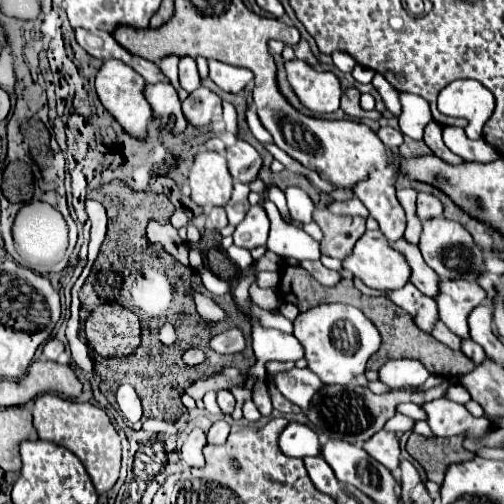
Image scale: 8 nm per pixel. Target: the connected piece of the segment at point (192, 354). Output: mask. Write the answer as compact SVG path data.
M187 349L183 353L183 363L193 367L193 365L201 365L205 361L205 353L201 349Z

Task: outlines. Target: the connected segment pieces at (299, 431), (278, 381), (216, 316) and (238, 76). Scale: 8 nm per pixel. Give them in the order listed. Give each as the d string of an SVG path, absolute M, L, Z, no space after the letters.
M289 423L279 435L279 451L287 457L303 459L307 455L319 455L317 433L303 423Z
M293 367L289 371L281 371L281 373L273 375L273 385L291 403L307 409L311 403L311 395L315 395L315 391L319 391L319 387L323 383L319 379L315 379L313 371Z
M191 289L191 295L193 295L195 307L197 307L199 319L203 323L219 323L219 321L225 321L227 313L211 297L207 297L207 295L203 295L201 291L195 291L195 289Z
M209 61L209 75L211 79L227 93L241 93L245 85L253 79L253 73L249 69L225 65L221 61Z

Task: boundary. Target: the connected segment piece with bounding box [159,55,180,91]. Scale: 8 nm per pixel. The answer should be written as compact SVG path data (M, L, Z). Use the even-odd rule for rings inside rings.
M169 55L169 57L165 57L159 61L159 67L161 67L161 71L163 73L167 73L167 77L171 79L171 83L173 83L173 87L178 91L180 88L179 78L178 78L178 65L179 58L175 55Z

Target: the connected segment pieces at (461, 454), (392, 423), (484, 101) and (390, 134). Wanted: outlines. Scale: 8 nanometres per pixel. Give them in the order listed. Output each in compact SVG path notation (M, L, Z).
M411 433L407 441L407 451L421 463L429 481L439 485L443 483L445 471L451 463L461 463L475 457L475 453L463 449L463 439L423 439L415 433Z
M397 413L395 417L391 417L391 419L385 423L385 429L391 431L391 433L407 433L407 431L413 431L413 425L415 425L413 419L409 419L407 415Z
M453 81L437 98L439 111L447 116L468 121L465 133L469 139L479 139L483 123L491 117L495 99L493 93L477 81Z
M389 125L381 127L381 129L377 131L377 137L379 137L379 139L383 141L383 145L389 147L389 149L397 149L397 147L403 143L401 131L399 131L399 129L393 129L393 127L389 127Z

